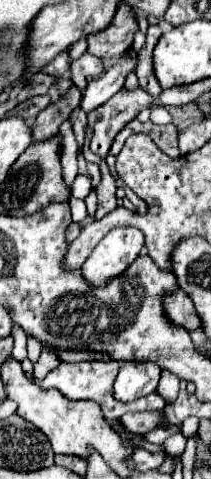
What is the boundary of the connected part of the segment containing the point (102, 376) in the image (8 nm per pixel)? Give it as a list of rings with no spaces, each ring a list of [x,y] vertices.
[[[60,363],[60,367],[48,373],[38,385],[44,391],[58,389],[66,399],[72,399],[72,401],[82,401],[82,399],[96,401],[102,407],[102,413],[108,421],[120,419],[128,411],[164,411],[166,403],[160,399],[160,395],[142,397],[134,403],[116,403],[116,399],[112,399],[112,379],[116,379],[118,367],[120,363]]]

